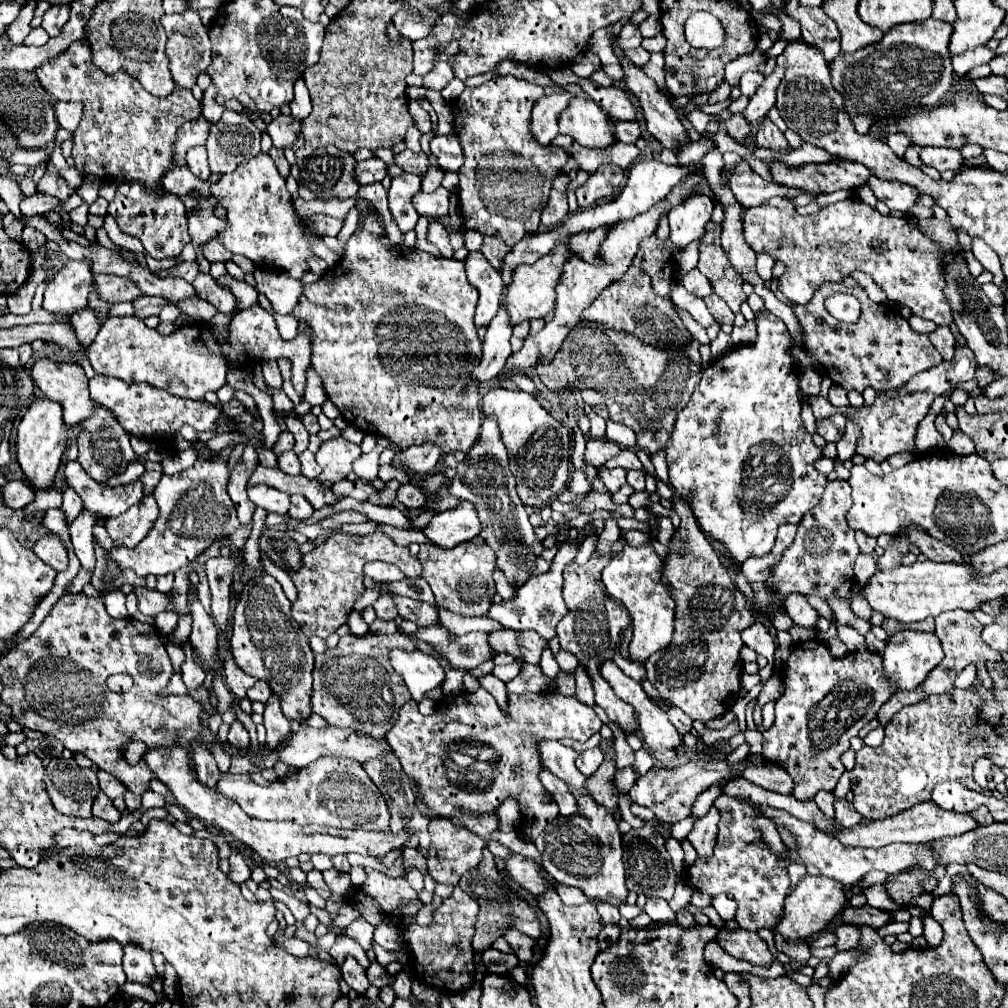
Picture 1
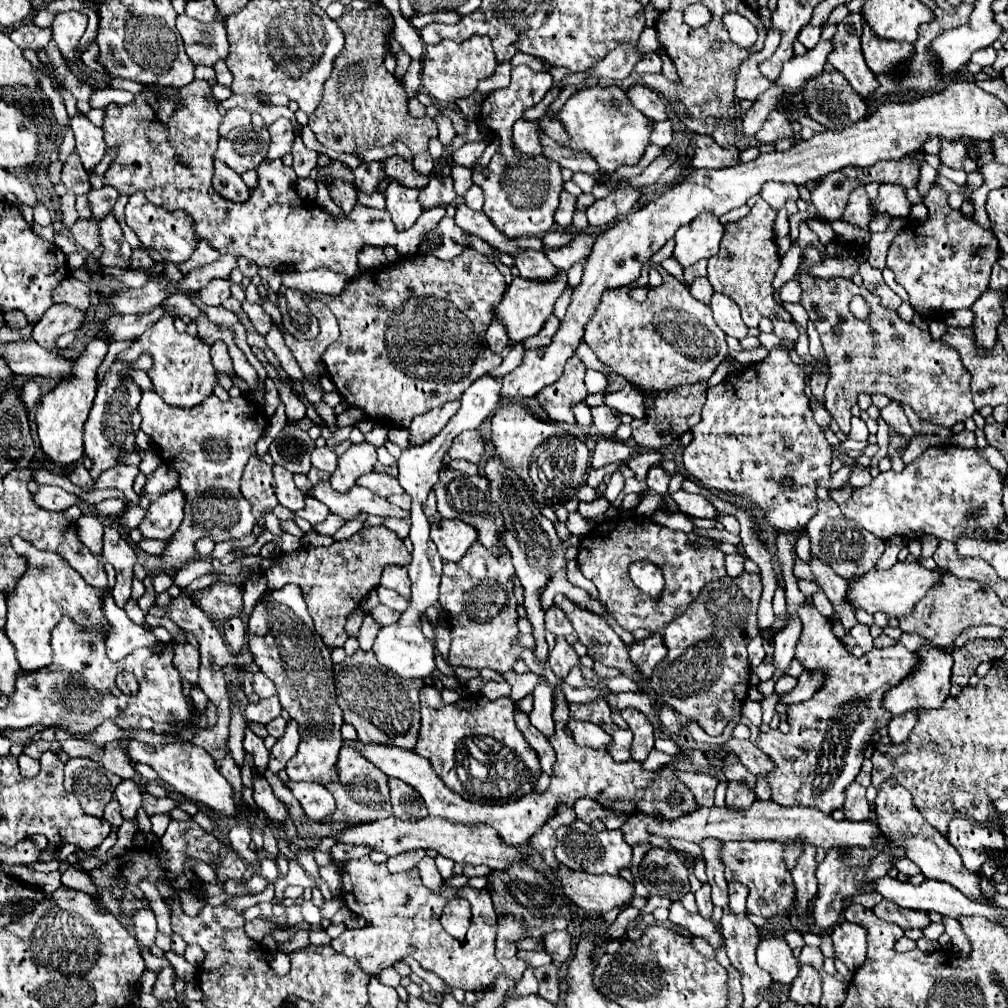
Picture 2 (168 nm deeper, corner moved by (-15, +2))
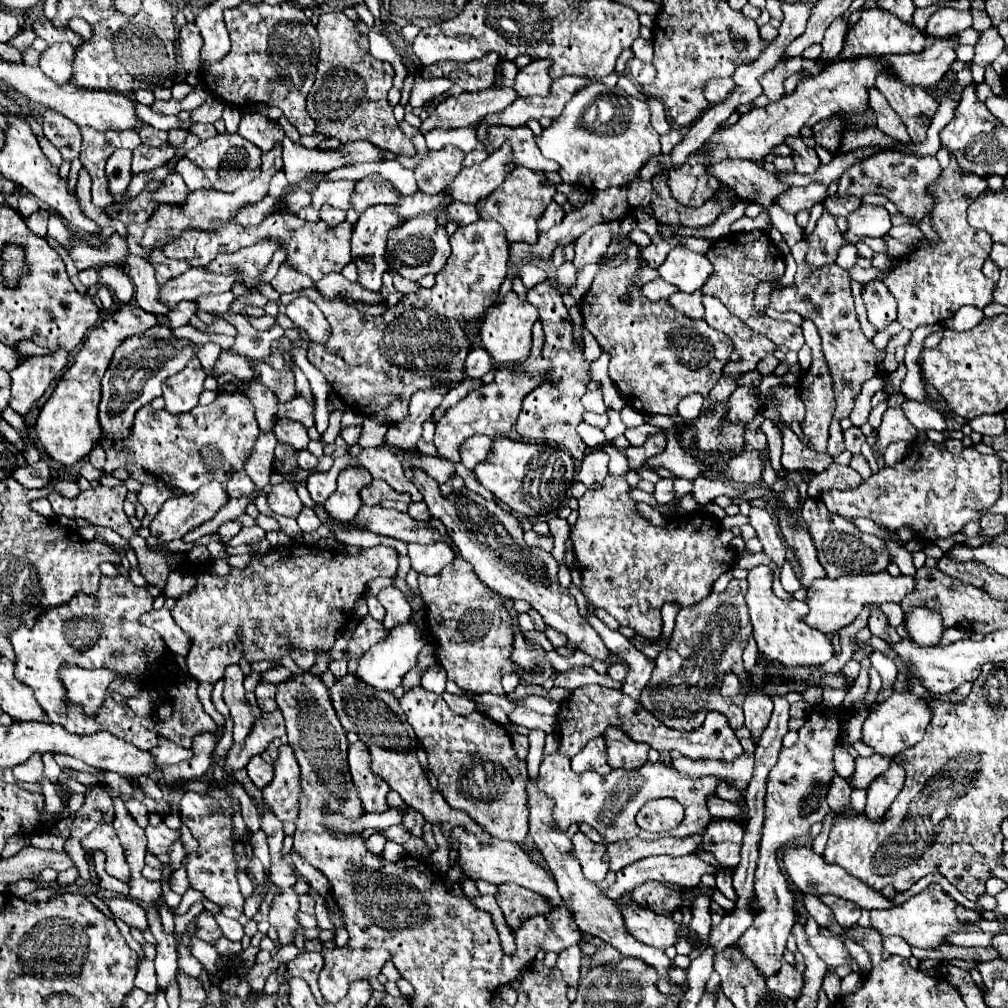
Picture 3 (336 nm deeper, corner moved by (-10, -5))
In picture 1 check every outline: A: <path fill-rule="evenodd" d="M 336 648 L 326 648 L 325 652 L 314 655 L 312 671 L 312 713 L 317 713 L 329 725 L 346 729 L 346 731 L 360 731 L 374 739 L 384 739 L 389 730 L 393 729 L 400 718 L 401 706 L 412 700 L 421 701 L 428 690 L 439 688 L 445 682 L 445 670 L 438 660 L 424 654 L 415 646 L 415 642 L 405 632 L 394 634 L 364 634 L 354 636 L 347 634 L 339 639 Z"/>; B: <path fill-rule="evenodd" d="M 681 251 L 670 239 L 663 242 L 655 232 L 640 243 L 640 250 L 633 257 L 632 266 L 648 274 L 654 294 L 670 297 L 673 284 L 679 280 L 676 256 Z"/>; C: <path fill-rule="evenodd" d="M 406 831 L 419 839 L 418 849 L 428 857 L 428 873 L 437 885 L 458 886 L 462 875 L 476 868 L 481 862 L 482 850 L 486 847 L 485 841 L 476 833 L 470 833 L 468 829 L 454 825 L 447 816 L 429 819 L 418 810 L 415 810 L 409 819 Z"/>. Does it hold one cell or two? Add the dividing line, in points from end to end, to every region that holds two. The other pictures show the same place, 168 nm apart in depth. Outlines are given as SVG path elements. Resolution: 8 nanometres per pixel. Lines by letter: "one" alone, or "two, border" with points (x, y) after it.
A: two, border (418, 649), (394, 648), (388, 653), (389, 664), (404, 682), (412, 698)
B: one
C: two, border (430, 819), (427, 824), (429, 835), (428, 856)

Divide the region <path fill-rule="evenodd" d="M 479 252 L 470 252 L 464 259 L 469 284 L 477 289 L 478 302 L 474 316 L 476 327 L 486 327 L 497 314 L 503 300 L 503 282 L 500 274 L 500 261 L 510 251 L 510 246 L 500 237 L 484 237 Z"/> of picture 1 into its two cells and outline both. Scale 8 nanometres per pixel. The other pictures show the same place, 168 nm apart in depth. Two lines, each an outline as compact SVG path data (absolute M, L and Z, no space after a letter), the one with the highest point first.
M484 237L484 242L481 246L480 252L485 255L485 258L489 260L490 265L494 266L494 269L500 269L500 261L504 261L505 256L510 251L510 246L505 244L505 241L500 237Z
M470 252L464 259L469 284L477 289L478 302L474 316L476 327L486 327L497 314L503 300L503 282L498 269L490 265L482 252Z

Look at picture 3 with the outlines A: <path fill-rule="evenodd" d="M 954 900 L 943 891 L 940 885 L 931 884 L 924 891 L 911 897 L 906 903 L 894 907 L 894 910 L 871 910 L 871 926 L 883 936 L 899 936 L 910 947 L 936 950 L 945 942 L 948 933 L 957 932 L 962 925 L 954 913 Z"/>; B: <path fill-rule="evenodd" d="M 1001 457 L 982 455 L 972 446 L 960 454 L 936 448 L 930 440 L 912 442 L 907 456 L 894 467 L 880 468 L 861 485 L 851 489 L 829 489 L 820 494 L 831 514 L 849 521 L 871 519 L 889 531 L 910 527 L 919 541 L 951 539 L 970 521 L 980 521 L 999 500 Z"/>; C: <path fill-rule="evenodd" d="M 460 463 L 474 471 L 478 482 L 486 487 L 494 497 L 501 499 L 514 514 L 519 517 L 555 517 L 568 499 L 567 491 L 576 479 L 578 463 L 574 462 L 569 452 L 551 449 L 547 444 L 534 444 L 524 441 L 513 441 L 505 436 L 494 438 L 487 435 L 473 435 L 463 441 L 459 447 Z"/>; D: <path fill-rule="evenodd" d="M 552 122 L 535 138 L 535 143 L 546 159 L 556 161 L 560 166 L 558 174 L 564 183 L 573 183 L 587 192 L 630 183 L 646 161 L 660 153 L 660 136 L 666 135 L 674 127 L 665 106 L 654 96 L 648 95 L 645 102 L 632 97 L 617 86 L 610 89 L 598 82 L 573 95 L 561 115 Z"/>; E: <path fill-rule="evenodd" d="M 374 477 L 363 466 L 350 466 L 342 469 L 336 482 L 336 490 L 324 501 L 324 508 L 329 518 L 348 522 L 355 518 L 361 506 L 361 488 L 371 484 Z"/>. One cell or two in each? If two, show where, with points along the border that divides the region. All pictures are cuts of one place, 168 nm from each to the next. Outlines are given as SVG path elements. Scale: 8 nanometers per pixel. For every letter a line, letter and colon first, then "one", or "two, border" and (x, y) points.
A: one
B: one
C: two, border (493, 438), (490, 449), (474, 470)
D: two, border (647, 101), (649, 122), (659, 136)
E: one

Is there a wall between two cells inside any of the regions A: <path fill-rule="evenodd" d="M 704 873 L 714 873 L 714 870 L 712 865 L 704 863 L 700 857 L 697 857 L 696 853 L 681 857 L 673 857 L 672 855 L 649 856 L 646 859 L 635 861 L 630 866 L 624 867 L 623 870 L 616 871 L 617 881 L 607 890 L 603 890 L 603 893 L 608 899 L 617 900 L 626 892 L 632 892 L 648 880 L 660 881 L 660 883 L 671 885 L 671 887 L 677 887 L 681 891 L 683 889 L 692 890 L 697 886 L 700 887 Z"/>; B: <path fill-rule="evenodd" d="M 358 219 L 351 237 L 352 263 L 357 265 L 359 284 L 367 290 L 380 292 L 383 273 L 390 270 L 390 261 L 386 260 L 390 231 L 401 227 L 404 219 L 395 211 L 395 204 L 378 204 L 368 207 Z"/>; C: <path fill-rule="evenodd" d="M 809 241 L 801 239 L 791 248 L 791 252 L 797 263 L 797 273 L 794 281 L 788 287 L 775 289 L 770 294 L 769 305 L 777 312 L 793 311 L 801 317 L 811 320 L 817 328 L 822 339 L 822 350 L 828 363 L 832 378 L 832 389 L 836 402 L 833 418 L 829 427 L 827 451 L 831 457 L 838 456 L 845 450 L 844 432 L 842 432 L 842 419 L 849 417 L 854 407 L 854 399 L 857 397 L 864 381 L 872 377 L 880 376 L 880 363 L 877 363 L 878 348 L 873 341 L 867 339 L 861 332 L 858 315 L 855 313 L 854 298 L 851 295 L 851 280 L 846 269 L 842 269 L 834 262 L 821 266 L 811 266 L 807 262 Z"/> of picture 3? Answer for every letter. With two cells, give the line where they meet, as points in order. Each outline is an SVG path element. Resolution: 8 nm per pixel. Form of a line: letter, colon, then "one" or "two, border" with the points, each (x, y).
A: one
B: one
C: one

